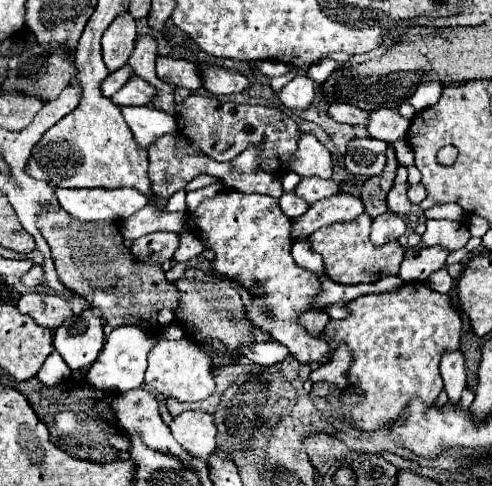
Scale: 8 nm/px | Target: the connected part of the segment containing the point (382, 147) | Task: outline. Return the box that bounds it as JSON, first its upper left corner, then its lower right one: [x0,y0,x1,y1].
[344,139,386,177]

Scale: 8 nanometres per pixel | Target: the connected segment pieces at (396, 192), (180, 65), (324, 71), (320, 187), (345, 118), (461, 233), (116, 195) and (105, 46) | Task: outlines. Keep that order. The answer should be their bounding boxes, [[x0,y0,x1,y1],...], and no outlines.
[[388,183,412,215],[156,57,200,89],[306,59,340,83],[294,177,338,203],[328,103,370,125],[422,219,470,251],[56,189,148,221],[102,11,136,73]]

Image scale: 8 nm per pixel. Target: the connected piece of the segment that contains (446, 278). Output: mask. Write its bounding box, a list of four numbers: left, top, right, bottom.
[426,267,452,293]

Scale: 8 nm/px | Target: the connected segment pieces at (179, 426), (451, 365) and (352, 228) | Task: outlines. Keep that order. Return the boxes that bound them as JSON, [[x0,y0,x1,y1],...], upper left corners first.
[[170,411,216,461],[440,349,466,403],[308,215,404,285]]

